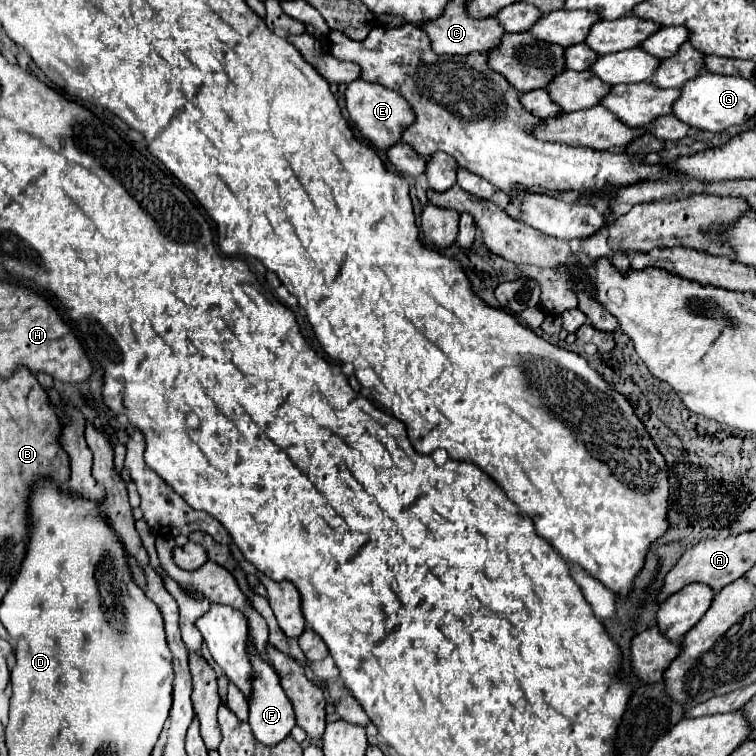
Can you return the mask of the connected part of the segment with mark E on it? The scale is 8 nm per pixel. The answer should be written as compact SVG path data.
M356 80L350 82L346 88L346 108L350 114L352 124L356 126L356 130L372 142L374 148L378 150L388 150L394 144L398 144L402 140L402 132L406 128L410 128L416 120L416 114L412 110L412 106L408 104L408 100L404 96L400 96L394 90L388 90L380 84L372 84L366 80Z

